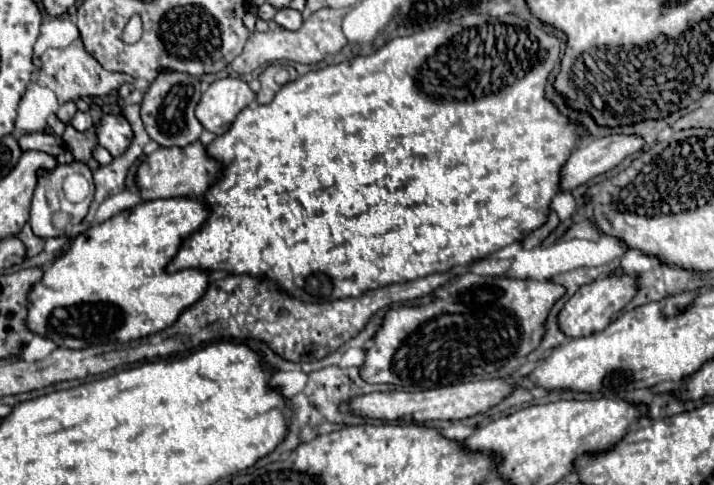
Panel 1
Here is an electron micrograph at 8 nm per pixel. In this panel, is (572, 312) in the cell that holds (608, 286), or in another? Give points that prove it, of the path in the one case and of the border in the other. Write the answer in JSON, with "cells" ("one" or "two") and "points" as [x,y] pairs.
{"cells":"one","points":[[589,297]]}

